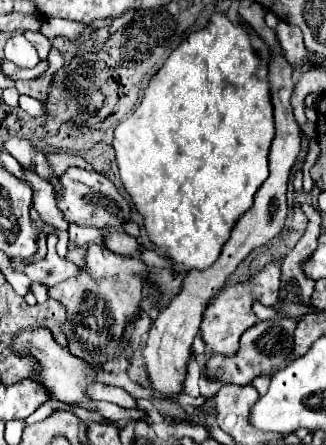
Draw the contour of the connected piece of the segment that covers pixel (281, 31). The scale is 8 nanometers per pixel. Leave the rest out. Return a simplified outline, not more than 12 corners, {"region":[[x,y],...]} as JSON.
{"region":[[276,26],[284,58],[304,62],[304,42],[298,26]]}

